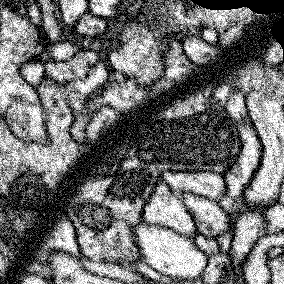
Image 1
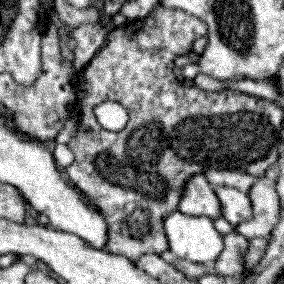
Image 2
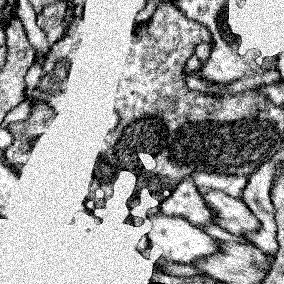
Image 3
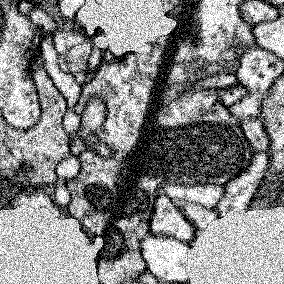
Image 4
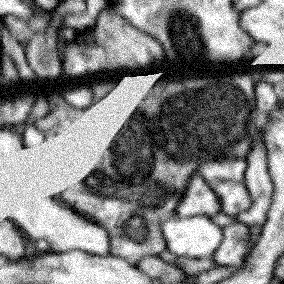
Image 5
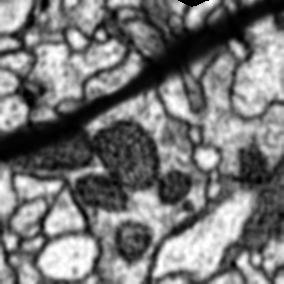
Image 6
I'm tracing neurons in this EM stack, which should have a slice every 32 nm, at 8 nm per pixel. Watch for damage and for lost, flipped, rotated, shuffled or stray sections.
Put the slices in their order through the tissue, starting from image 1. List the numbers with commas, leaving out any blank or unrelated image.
1, 6, 4, 3, 5, 2

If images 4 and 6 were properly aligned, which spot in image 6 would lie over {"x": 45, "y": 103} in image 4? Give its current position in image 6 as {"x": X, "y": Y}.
{"x": 227, "y": 86}

